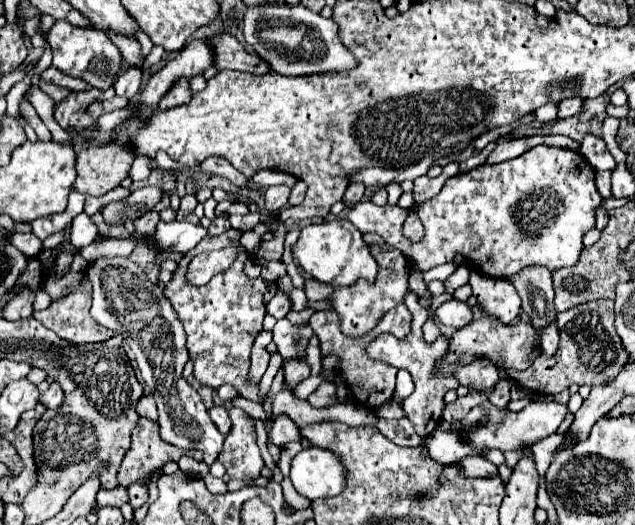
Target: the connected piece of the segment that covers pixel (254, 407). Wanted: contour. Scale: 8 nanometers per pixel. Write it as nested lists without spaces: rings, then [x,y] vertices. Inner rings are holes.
[[[237,397],[237,399],[233,399],[233,405],[239,405],[249,417],[259,419],[259,421],[263,421],[265,425],[269,425],[269,415],[265,413],[263,405],[259,405],[259,403],[251,403],[251,401],[247,401],[245,397]]]

